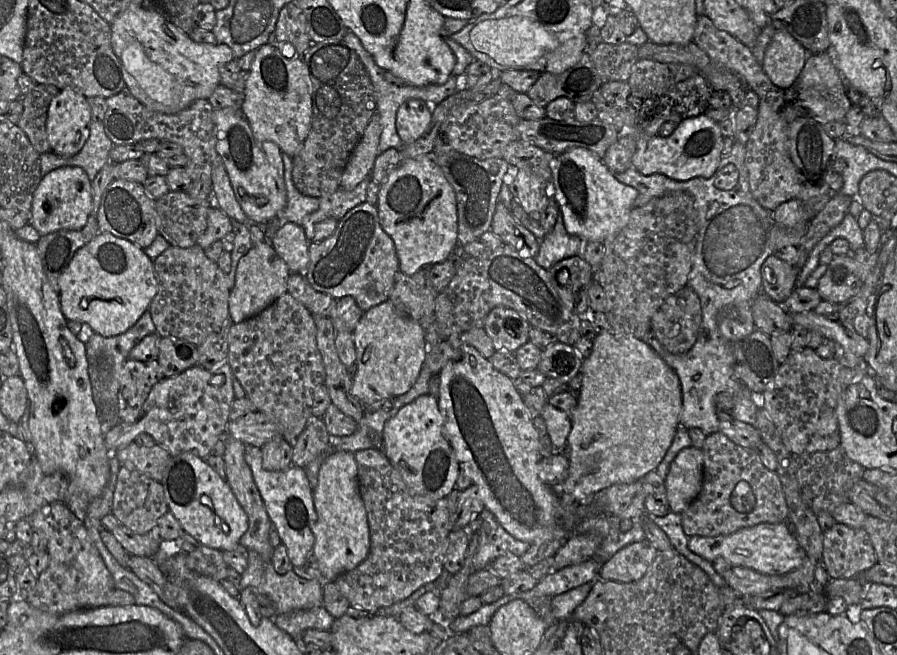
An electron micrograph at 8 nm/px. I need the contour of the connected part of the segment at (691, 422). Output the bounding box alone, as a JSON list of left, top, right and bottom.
[613,141,775,480]

